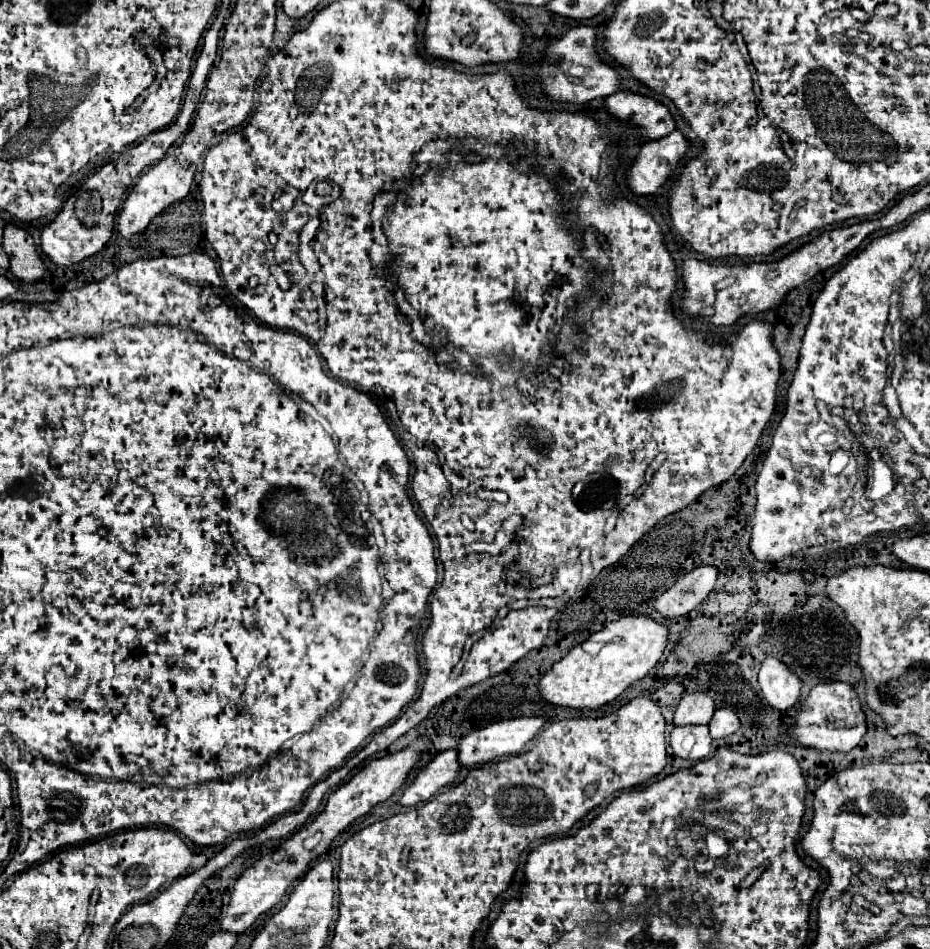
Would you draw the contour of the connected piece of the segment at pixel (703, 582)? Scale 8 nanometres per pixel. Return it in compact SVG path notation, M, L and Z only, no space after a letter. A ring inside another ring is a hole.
M701 565L685 573L655 601L657 613L661 613L663 619L687 615L715 589L717 577L719 569L713 565Z

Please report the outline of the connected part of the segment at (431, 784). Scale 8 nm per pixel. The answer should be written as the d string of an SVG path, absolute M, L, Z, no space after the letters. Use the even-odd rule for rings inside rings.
M457 749L441 751L427 767L419 771L415 781L405 789L401 797L401 805L417 805L427 801L445 785L453 783L461 771L461 763L457 761Z

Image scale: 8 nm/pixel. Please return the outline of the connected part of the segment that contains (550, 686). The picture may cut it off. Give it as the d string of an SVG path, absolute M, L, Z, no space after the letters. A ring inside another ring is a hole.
M627 615L605 625L597 637L623 637L625 643L607 643L597 657L585 653L581 645L573 647L561 661L553 665L549 673L543 675L539 683L541 697L547 703L573 709L597 709L613 701L631 683L643 679L659 663L669 641L669 629L661 621L655 621L651 615Z

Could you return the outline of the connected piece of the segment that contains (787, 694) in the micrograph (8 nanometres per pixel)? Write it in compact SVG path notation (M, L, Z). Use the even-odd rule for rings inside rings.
M767 657L761 663L759 685L765 701L779 711L793 707L801 699L801 679L797 679L797 675L775 657Z

